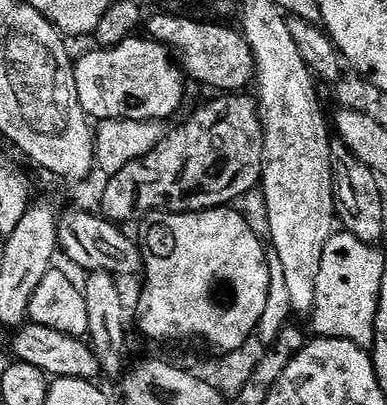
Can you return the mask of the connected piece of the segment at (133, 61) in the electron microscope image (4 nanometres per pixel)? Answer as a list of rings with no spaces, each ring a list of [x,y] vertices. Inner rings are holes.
[[[132,37],[116,47],[94,49],[74,60],[81,109],[95,121],[164,121],[183,103],[185,76],[170,51],[150,37]]]

